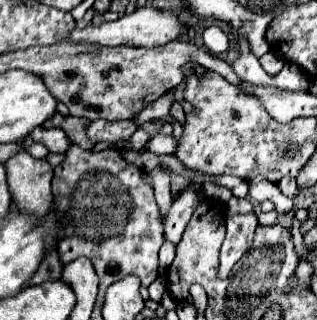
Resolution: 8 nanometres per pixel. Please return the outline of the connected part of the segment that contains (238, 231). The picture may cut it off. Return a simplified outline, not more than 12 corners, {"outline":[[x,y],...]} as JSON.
{"outline":[[254,213],[226,219],[220,279],[252,247]]}

